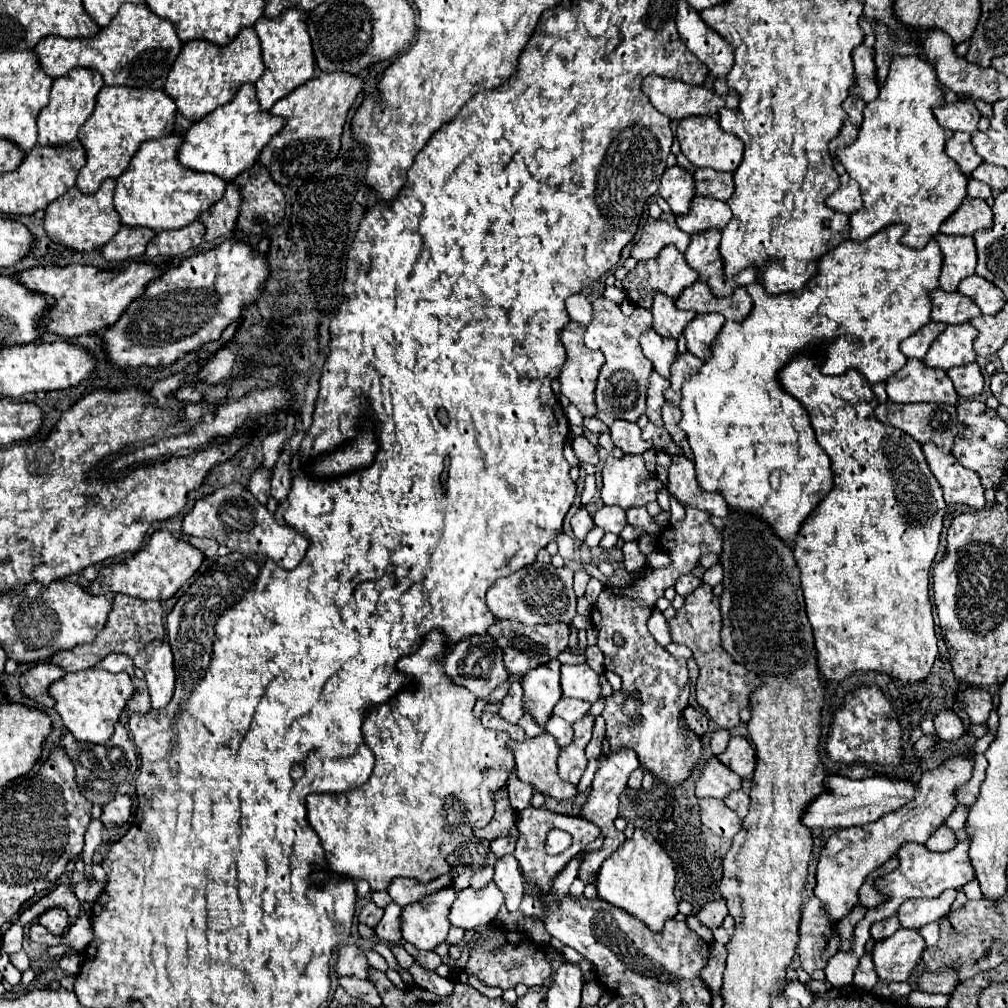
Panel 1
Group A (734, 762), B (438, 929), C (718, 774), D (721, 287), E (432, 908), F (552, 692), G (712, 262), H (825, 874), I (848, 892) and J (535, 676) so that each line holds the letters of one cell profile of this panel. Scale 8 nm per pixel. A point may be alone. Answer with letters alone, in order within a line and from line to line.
A
B E
C
D G
F J
H I

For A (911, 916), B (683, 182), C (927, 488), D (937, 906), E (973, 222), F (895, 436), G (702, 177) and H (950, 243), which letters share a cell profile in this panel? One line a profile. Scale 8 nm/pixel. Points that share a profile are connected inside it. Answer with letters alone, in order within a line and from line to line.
A D
B
C F
E
G
H

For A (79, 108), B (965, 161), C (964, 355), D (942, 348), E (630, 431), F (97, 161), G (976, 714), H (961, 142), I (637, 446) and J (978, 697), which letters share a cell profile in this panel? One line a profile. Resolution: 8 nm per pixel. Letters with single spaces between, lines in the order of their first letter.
A
B H
C D
E I
F
G J

